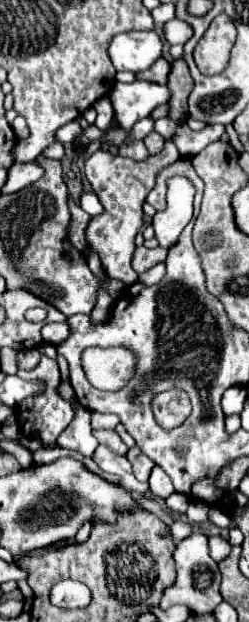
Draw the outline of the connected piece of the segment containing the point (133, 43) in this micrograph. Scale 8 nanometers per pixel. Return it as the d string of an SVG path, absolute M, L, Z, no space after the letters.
M149 30L117 34L115 38L111 38L107 52L115 70L141 72L147 70L161 56L161 48L163 44L159 36Z

